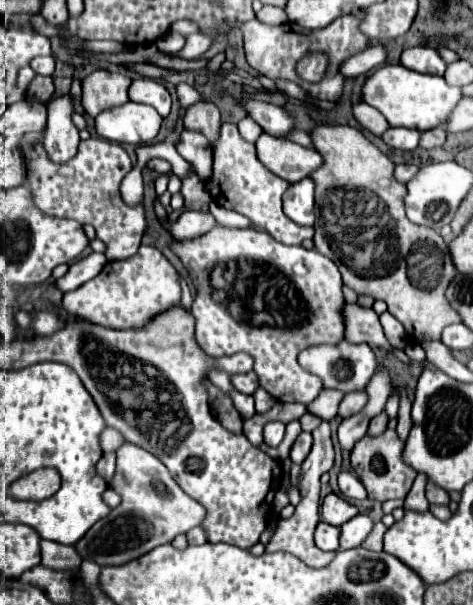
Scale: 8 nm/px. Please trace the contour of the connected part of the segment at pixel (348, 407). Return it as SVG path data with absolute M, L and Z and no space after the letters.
M360 390L360 392L350 392L350 394L346 394L344 396L344 400L342 400L342 404L340 404L340 416L342 418L348 418L348 416L352 416L352 414L356 414L356 412L360 412L364 406L366 406L366 402L368 402L368 394L366 394L366 390Z

